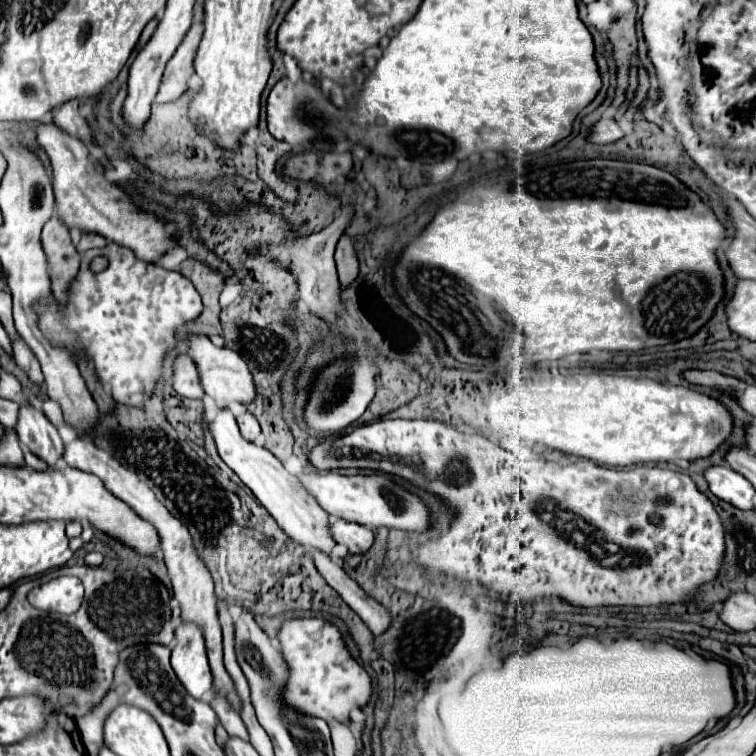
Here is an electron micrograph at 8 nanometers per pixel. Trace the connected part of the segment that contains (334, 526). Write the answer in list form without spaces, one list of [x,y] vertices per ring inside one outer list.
[[[331,517],[329,525],[331,525],[331,537],[335,539],[335,543],[345,545],[351,553],[367,551],[367,547],[371,547],[371,541],[373,541],[371,529],[339,517]]]

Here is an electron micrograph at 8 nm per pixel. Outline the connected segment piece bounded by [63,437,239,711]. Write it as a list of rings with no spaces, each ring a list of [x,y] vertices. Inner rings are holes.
[[[77,437],[75,441],[71,441],[69,445],[65,445],[65,463],[81,469],[85,473],[93,473],[97,475],[105,489],[111,491],[117,499],[125,501],[141,519],[149,521],[159,535],[159,545],[161,545],[161,553],[165,557],[167,569],[169,569],[169,577],[171,583],[175,585],[175,597],[181,603],[181,621],[183,623],[195,623],[201,627],[203,637],[205,637],[205,647],[207,647],[207,657],[211,663],[211,673],[213,673],[213,681],[215,687],[219,687],[219,691],[227,691],[227,699],[231,699],[231,705],[235,707],[235,711],[239,711],[239,697],[235,695],[235,687],[231,683],[231,677],[225,671],[223,665],[223,645],[221,645],[221,623],[219,623],[219,609],[217,609],[217,597],[213,591],[213,579],[207,571],[207,567],[203,567],[203,563],[199,563],[199,557],[195,555],[193,543],[191,543],[191,535],[187,531],[187,527],[183,527],[183,523],[179,523],[179,519],[175,519],[167,507],[163,507],[157,499],[155,493],[129,469],[125,469],[119,461],[115,461],[107,451],[95,447],[91,441],[85,441],[81,437]]]

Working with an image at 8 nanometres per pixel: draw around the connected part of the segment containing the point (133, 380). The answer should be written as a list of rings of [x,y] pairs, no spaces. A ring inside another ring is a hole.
[[[107,243],[107,247],[91,249],[83,255],[81,269],[75,283],[71,285],[71,297],[65,309],[61,309],[53,297],[51,303],[47,303],[47,307],[37,307],[41,315],[39,327],[43,329],[47,339],[51,339],[51,343],[55,345],[67,345],[73,359],[77,359],[75,349],[87,351],[95,365],[97,377],[111,387],[113,399],[117,403],[135,403],[135,407],[143,407],[147,395],[151,395],[151,389],[161,373],[163,357],[167,349],[173,345],[173,335],[177,331],[175,327],[181,327],[185,321],[195,319],[201,313],[201,309],[201,297],[187,277],[183,277],[177,271],[139,261],[131,249],[115,243]],[[97,255],[109,259],[109,267],[101,273],[91,271],[91,261]]]

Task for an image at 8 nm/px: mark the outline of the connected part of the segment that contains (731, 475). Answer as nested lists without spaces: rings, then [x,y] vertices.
[[[725,463],[721,465],[711,465],[703,471],[703,477],[709,483],[709,489],[713,495],[719,499],[739,507],[739,509],[755,509],[753,507],[753,495],[755,489],[747,479],[733,469],[729,469]]]

